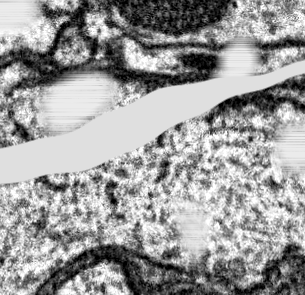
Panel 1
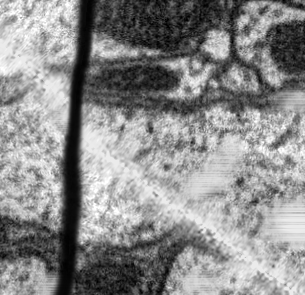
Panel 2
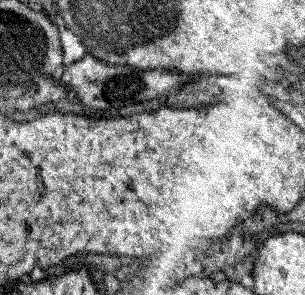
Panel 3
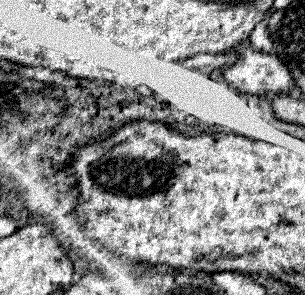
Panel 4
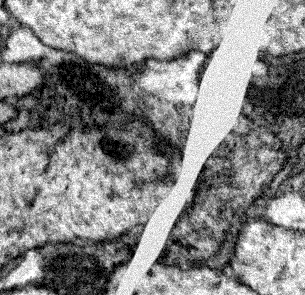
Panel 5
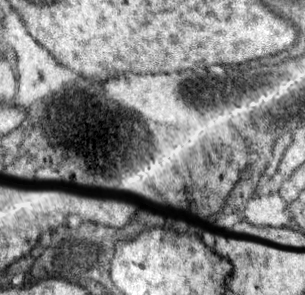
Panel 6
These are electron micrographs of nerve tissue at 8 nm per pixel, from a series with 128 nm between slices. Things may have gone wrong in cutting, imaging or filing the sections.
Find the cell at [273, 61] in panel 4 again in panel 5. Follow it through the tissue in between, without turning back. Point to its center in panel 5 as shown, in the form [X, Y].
[7, 82]

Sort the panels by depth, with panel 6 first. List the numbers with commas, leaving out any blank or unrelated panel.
6, 5, 4, 3, 2, 1

